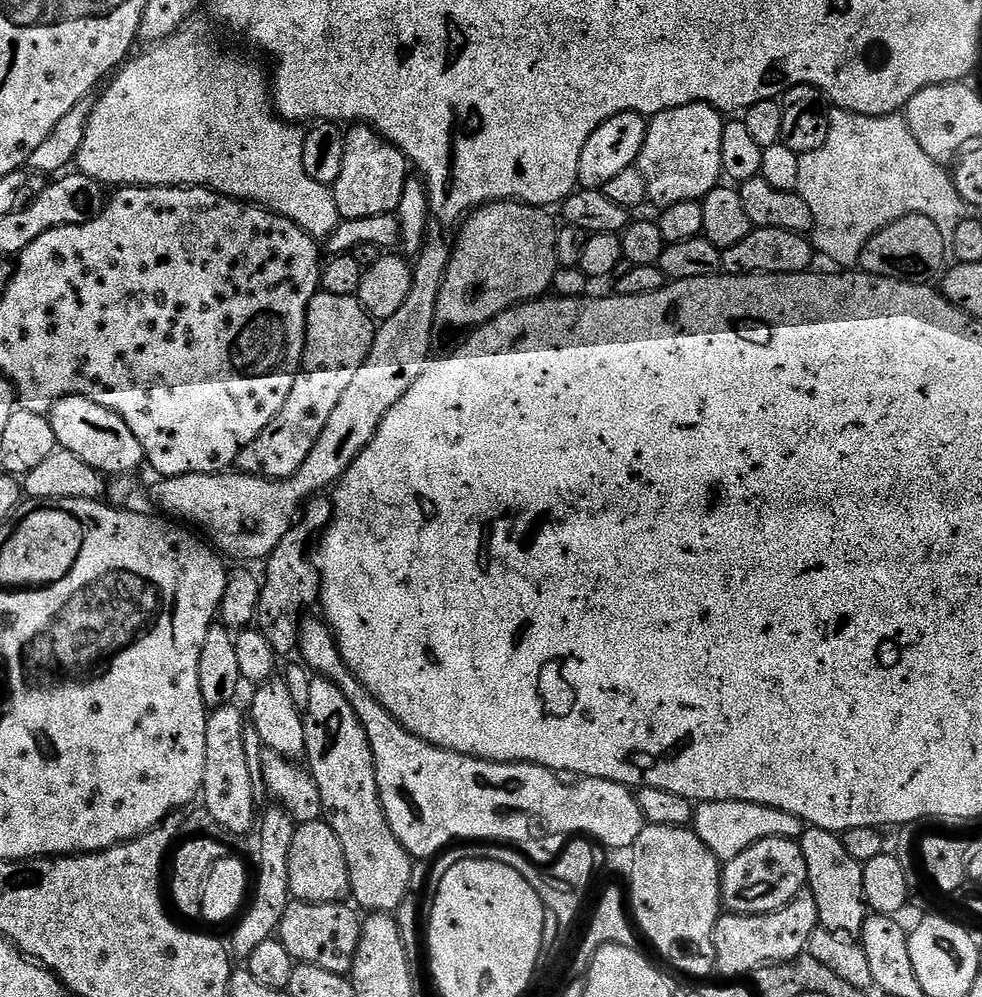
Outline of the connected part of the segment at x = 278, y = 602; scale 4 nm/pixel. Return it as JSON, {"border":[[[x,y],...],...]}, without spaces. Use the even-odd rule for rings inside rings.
{"border":[[[317,495],[303,505],[298,522],[293,524],[292,529],[284,535],[282,542],[278,542],[278,546],[266,560],[268,573],[262,576],[254,624],[277,657],[284,658],[291,652],[297,651],[302,614],[311,609],[308,608],[311,604],[315,605],[319,601],[320,574],[316,570],[315,563],[310,559],[310,549],[318,534],[323,533],[331,523],[332,501],[327,495]],[[312,539],[314,539],[313,544]],[[308,547],[310,547],[309,552]]]}

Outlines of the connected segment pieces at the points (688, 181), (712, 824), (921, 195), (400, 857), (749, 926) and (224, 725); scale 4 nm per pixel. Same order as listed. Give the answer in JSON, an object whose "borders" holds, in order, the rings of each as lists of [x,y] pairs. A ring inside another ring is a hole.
{"borders":[[[[697,102],[687,104],[681,108],[668,108],[651,117],[648,133],[640,151],[638,167],[644,175],[648,200],[660,204],[661,209],[674,206],[678,202],[691,200],[703,201],[704,197],[718,187],[722,180],[724,167],[722,166],[722,134],[726,120],[711,104]]],[[[705,800],[695,805],[690,827],[697,838],[715,854],[717,860],[727,862],[738,858],[742,850],[766,838],[799,841],[804,835],[806,825],[794,814],[786,814],[786,810],[774,810],[774,806],[737,800]]],[[[836,110],[831,113],[830,123],[828,125],[828,133],[826,134],[826,142],[818,150],[813,152],[805,152],[800,156],[800,165],[798,166],[798,182],[796,187],[798,194],[806,202],[806,206],[810,206],[810,214],[814,225],[814,248],[817,253],[820,252],[824,256],[829,256],[836,264],[844,264],[840,266],[856,266],[860,263],[860,256],[864,252],[864,247],[870,242],[870,238],[874,238],[874,234],[878,234],[886,226],[890,226],[895,220],[900,220],[904,216],[925,216],[930,218],[930,222],[934,222],[934,226],[938,226],[938,230],[946,238],[950,238],[954,234],[954,230],[958,230],[958,226],[966,219],[966,205],[958,194],[955,179],[950,175],[943,163],[937,162],[930,158],[930,154],[926,154],[926,150],[922,150],[922,146],[918,146],[918,138],[914,138],[914,134],[908,129],[907,119],[903,115],[893,114],[890,116],[882,116],[873,118],[871,116],[857,116],[855,112],[846,112]]],[[[312,678],[309,682],[310,700],[302,711],[304,718],[304,756],[307,771],[311,772],[318,786],[318,794],[322,798],[322,819],[334,830],[338,842],[342,842],[342,854],[346,854],[346,870],[351,899],[356,899],[365,913],[386,912],[394,914],[398,906],[402,906],[402,898],[406,898],[414,858],[394,838],[390,826],[386,822],[386,814],[380,805],[378,782],[374,770],[374,754],[370,750],[370,742],[366,738],[366,730],[358,722],[346,694],[336,685],[332,678]]],[[[807,890],[798,893],[786,906],[766,914],[721,914],[712,931],[715,971],[721,972],[724,978],[748,978],[766,966],[782,966],[786,962],[794,962],[794,958],[807,953],[811,936],[819,928],[818,902],[814,902],[814,894]]],[[[236,706],[213,708],[206,722],[206,774],[202,789],[202,804],[212,815],[212,823],[218,829],[225,828],[236,836],[253,831],[258,818],[258,803],[251,786],[249,763],[243,745],[246,716]],[[257,809],[257,812],[256,812]]]]}

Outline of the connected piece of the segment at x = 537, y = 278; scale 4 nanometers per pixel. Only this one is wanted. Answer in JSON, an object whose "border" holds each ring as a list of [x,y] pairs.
{"border":[[[488,202],[477,207],[459,225],[460,237],[456,240],[456,249],[448,256],[442,290],[438,294],[435,327],[437,333],[460,332],[463,328],[475,330],[481,324],[490,323],[507,308],[514,308],[547,293],[544,291],[551,286],[552,279],[555,278],[556,272],[558,273],[556,237],[540,232],[540,216],[536,212],[539,211],[535,207],[519,202]]]}

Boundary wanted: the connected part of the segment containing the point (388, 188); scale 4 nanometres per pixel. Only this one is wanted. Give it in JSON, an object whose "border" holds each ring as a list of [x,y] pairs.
{"border":[[[356,126],[353,132],[347,133],[344,145],[346,154],[342,158],[342,174],[337,178],[334,191],[336,191],[336,208],[341,212],[344,220],[357,220],[371,216],[386,216],[395,213],[398,202],[402,198],[404,181],[410,176],[410,161],[399,148],[388,143],[379,132],[368,126]]]}

